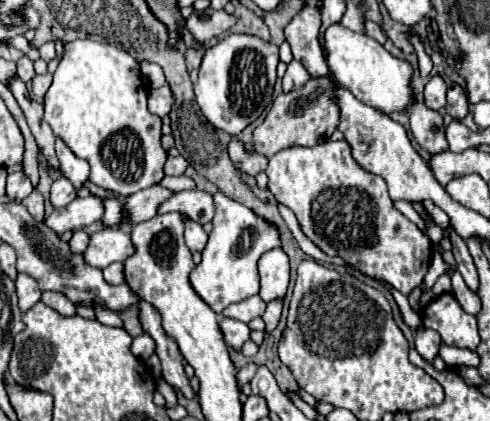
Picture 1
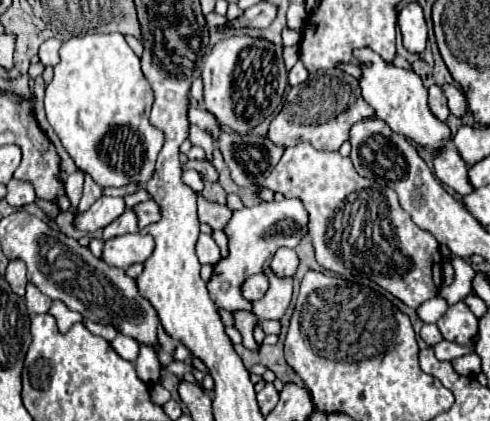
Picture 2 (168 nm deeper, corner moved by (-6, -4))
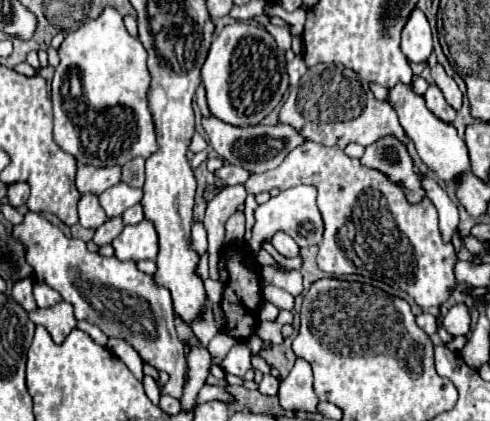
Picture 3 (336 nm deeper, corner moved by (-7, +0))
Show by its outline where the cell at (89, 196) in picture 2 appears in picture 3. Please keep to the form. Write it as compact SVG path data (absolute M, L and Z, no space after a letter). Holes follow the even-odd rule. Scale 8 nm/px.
M85 193L79 201L79 223L83 227L91 227L91 229L97 229L101 227L105 221L109 221L109 217L105 215L103 207L99 205L99 199L97 195L91 195L91 193Z

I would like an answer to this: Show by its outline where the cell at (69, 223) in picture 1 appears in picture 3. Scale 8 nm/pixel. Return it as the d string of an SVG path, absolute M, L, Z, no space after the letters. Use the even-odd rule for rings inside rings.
M117 183L99 195L99 203L105 209L107 217L121 217L125 209L141 203L141 199L143 199L143 189L129 187L127 183Z

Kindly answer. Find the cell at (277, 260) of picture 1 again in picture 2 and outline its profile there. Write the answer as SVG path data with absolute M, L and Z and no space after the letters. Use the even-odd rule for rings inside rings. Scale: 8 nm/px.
M278 249L274 259L272 259L272 265L270 265L272 273L280 279L286 279L286 277L294 277L296 269L298 269L298 255L294 249Z

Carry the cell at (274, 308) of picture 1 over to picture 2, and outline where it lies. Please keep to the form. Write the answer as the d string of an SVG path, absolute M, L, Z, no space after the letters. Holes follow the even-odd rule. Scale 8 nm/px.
M266 269L266 275L270 279L270 289L266 295L254 303L254 313L256 317L262 319L282 319L290 305L292 297L292 281L282 281L280 277L274 277L270 269Z

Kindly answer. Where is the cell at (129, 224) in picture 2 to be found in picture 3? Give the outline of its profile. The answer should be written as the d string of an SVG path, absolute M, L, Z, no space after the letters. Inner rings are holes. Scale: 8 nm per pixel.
M113 217L113 219L109 219L107 223L103 223L103 225L95 231L93 243L95 243L97 247L109 245L121 231L123 231L123 221L121 221L121 217Z

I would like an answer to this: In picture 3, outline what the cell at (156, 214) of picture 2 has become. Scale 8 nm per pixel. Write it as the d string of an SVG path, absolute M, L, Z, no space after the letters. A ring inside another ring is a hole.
M133 205L131 209L127 209L123 213L123 223L125 225L135 225L139 221L143 221L143 207L141 205Z

